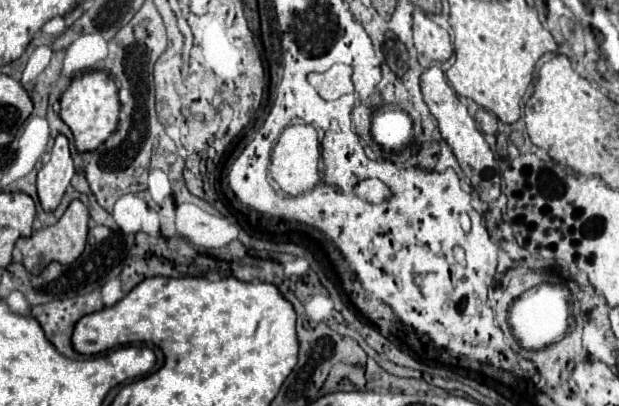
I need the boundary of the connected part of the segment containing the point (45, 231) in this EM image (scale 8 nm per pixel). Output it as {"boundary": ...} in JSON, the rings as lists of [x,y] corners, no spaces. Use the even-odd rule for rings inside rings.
{"boundary":[[[74,200],[56,224],[42,228],[42,230],[36,230],[28,238],[20,238],[16,242],[16,248],[24,256],[22,262],[24,262],[26,270],[32,274],[40,274],[44,270],[44,266],[48,266],[48,262],[52,262],[52,260],[58,260],[60,264],[72,264],[84,252],[86,234],[88,234],[88,220],[90,220],[88,208],[80,200]]]}

